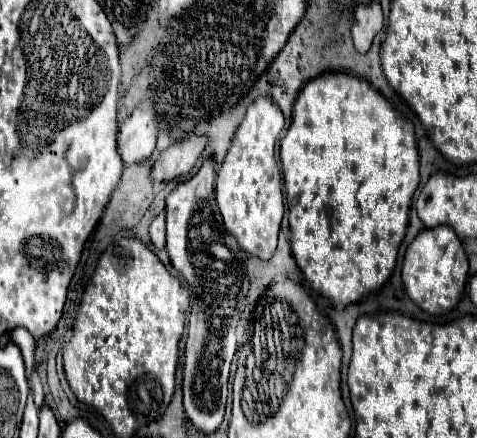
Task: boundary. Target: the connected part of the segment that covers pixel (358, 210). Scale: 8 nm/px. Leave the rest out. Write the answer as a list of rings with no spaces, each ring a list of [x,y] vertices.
[[[328,71],[322,73],[314,79],[310,79],[304,89],[300,91],[296,103],[294,103],[294,115],[292,115],[292,125],[284,139],[280,141],[280,163],[282,163],[282,173],[284,173],[284,189],[286,189],[286,199],[288,199],[288,209],[290,209],[290,231],[292,231],[292,253],[298,263],[298,267],[304,273],[304,279],[308,285],[318,291],[320,295],[340,301],[340,303],[356,303],[360,301],[366,293],[378,289],[394,271],[396,259],[398,259],[398,247],[404,239],[406,225],[408,225],[408,211],[410,211],[410,201],[412,195],[418,187],[418,147],[416,147],[416,137],[414,137],[414,125],[410,119],[406,119],[402,113],[394,109],[394,105],[378,91],[374,89],[366,79],[358,79],[350,73],[342,71]]]

